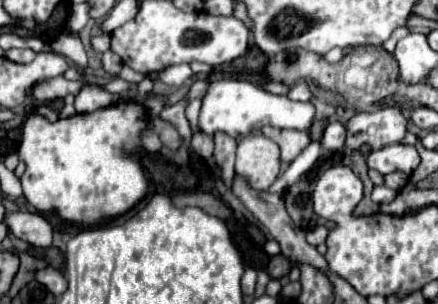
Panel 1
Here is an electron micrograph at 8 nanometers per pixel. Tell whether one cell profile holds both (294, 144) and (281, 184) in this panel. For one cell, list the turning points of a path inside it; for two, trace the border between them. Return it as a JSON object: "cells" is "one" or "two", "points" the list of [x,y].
{"cells":"two","points":[[285,166],[291,164],[312,143],[312,141]]}

